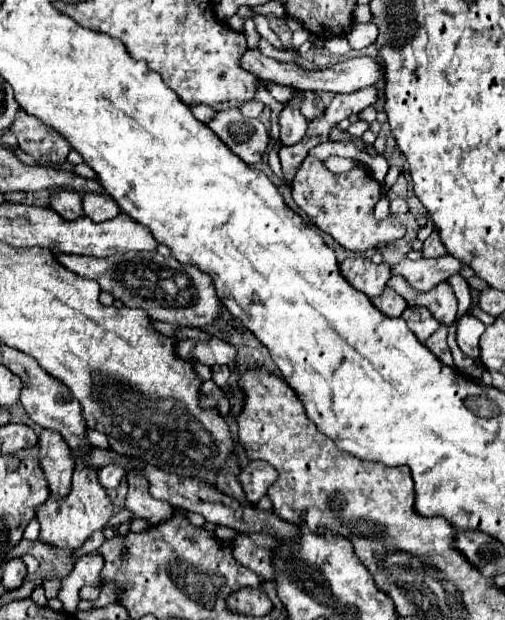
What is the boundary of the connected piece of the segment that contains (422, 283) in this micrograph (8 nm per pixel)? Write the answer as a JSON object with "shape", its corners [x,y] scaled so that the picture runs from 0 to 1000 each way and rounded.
{"shape":[[[885,408],[869,418],[830,418],[830,421],[802,418],[790,427],[778,427],[774,437],[798,444],[814,456],[814,463],[830,469],[853,469],[873,453],[885,453],[893,444],[905,444],[917,431],[921,431],[917,421]]]}

